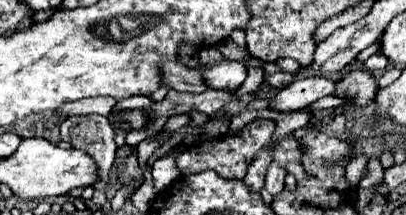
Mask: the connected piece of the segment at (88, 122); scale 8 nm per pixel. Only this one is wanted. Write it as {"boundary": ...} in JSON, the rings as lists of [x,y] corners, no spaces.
{"boundary":[[[72,115],[66,117],[60,125],[62,141],[68,141],[72,147],[82,149],[94,157],[98,171],[102,173],[102,181],[94,185],[94,189],[108,189],[108,171],[116,159],[116,143],[114,129],[108,117],[98,115]]]}

